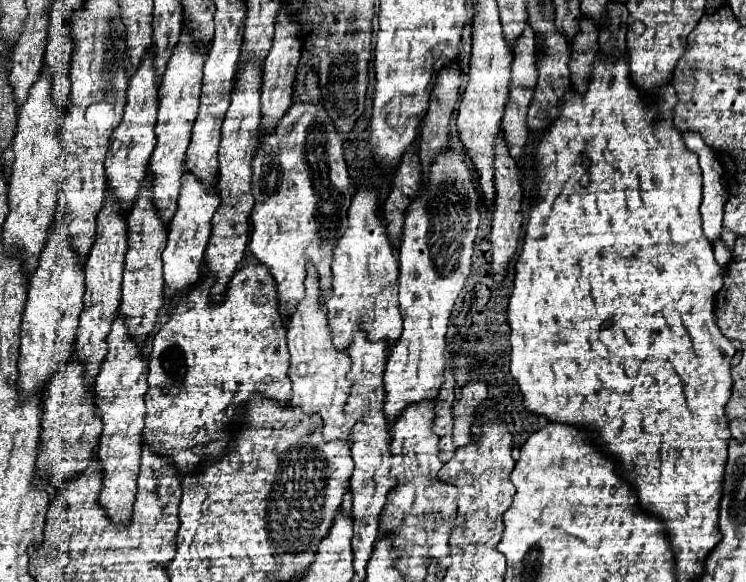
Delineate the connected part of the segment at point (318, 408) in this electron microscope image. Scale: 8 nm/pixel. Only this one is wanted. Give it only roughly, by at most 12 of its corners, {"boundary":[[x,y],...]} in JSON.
{"boundary":[[317,269],[287,317],[291,403],[347,437],[351,361],[333,345]]}

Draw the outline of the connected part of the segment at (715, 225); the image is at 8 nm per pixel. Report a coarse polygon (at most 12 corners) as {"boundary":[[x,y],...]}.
{"boundary":[[685,131],[683,141],[699,155],[703,171],[703,233],[721,237],[723,205],[729,197],[723,167],[701,135]]}

